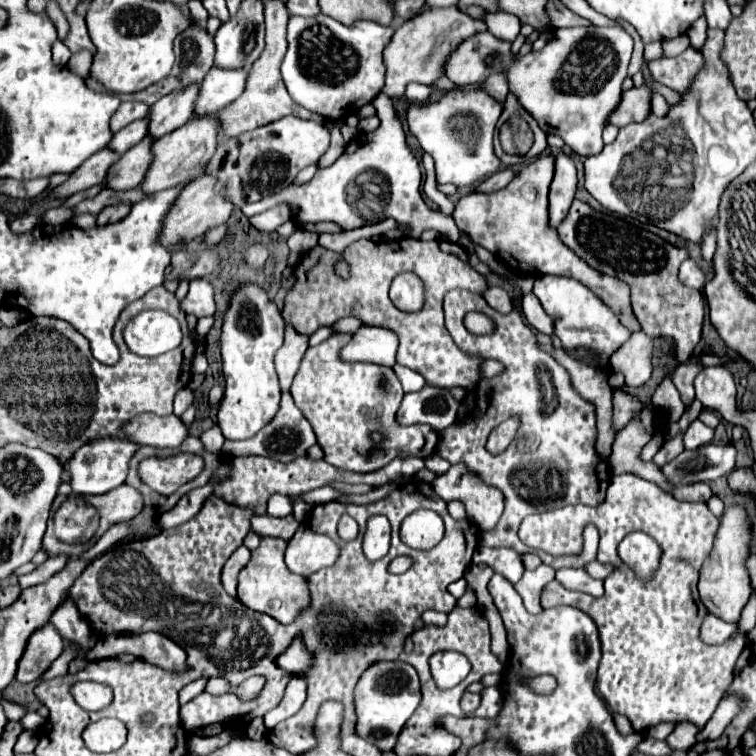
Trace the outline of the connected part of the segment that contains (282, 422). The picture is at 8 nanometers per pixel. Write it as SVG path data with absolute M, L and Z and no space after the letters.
M282 393L282 401L280 401L280 411L276 413L274 421L270 421L270 425L266 425L266 429L262 429L258 435L254 435L248 441L224 441L222 451L226 455L266 455L270 459L282 461L282 463L290 463L298 457L306 457L306 451L316 443L316 435L312 431L312 425L308 423L308 419L302 415L302 411L296 407L296 403L292 401L290 393Z

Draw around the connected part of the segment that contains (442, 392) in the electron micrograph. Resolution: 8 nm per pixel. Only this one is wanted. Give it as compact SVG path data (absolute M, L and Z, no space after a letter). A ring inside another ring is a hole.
M424 385L420 391L404 395L398 411L398 423L428 423L436 431L444 431L458 419L458 409L460 405L450 395L450 389Z

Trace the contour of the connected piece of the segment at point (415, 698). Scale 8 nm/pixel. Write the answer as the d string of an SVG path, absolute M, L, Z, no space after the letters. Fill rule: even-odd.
M382 661L378 665L372 665L360 677L354 695L358 709L358 735L374 743L380 751L394 751L398 735L422 701L418 673L406 673L406 667L396 667L396 661Z

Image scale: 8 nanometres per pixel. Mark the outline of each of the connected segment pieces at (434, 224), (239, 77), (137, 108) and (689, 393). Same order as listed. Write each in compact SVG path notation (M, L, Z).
M380 93L372 105L380 119L380 127L372 133L358 133L346 147L346 151L334 161L334 165L320 169L308 183L290 185L280 195L280 201L256 201L242 207L246 217L262 213L278 203L286 203L292 211L296 223L320 223L334 221L344 229L356 229L366 223L376 223L380 219L396 219L400 225L408 227L408 235L418 239L422 231L436 229L448 233L452 243L458 243L458 227L452 217L432 211L424 199L420 199L420 165L414 153L406 145L406 133L402 121L394 109L390 97Z
M212 67L200 85L198 105L194 113L216 113L236 101L246 89L248 69L220 69Z
M140 101L122 103L122 105L118 107L118 111L114 113L112 121L110 121L110 129L114 129L114 133L120 131L120 129L126 127L128 123L146 117L146 115L148 115L148 109L150 109L150 107L148 107L146 103L140 103Z
M692 355L688 361L680 363L674 373L672 373L672 381L676 385L676 389L682 395L682 401L686 403L686 407L694 401L694 379L696 375L702 371L702 363L698 361L698 355Z

